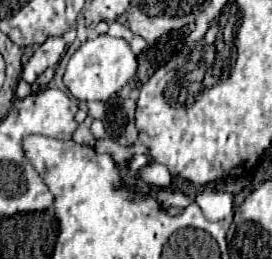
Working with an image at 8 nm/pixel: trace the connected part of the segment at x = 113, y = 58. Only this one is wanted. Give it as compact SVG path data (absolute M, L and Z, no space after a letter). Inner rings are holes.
M97 35L87 39L69 59L63 83L79 101L107 101L117 95L123 85L137 73L137 57L129 43L111 35Z

